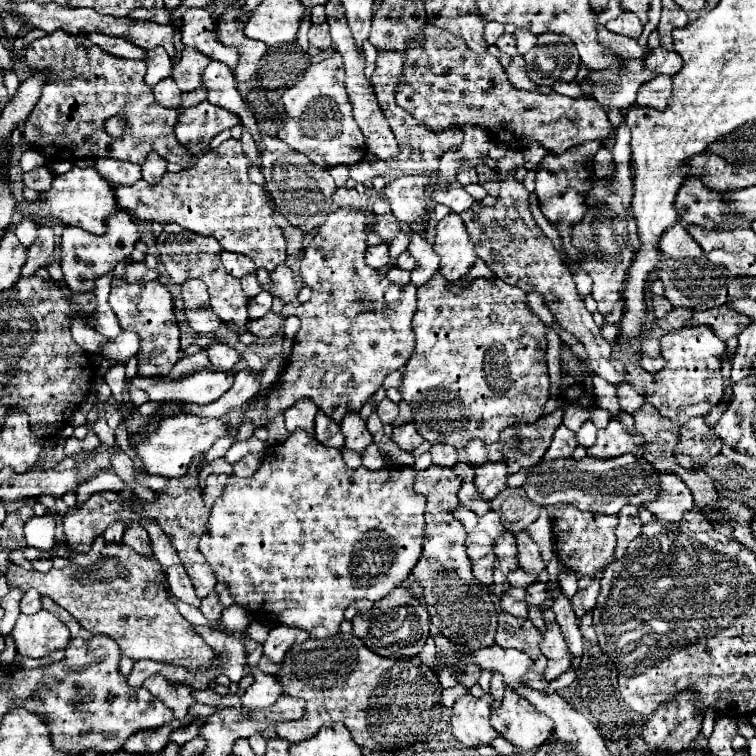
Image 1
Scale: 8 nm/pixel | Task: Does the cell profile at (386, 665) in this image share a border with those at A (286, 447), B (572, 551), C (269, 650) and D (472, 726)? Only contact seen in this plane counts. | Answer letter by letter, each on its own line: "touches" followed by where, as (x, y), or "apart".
A: touches (325, 638)
B: apart
C: touches (290, 647)
D: touches (450, 721)

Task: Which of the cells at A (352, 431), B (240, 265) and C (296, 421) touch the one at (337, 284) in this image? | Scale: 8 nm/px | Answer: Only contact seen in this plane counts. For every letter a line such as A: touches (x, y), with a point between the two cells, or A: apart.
A: touches (347, 412)
B: apart
C: touches (304, 397)

